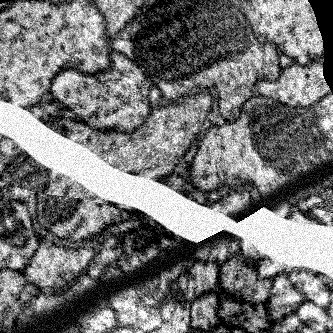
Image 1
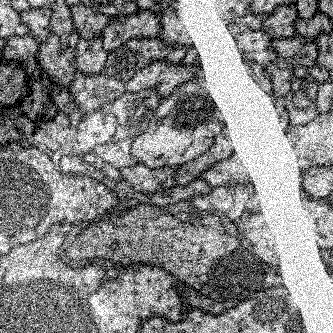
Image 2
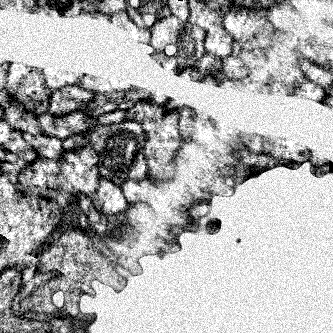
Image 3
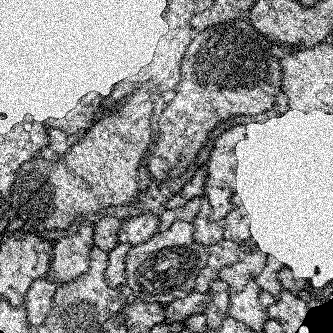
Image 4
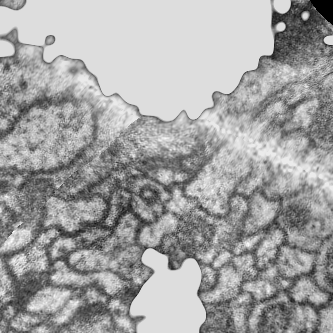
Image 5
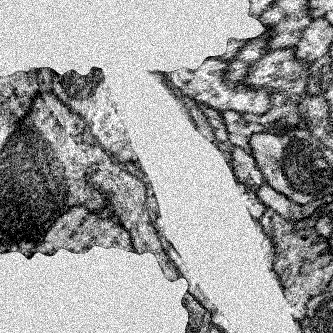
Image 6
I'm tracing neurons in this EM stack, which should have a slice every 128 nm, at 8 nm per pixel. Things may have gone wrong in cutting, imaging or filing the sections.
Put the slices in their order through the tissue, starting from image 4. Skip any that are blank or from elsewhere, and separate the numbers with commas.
4, 6, 2, 1, 3, 5

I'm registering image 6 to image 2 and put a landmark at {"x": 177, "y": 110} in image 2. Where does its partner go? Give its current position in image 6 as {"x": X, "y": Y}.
{"x": 298, "y": 156}

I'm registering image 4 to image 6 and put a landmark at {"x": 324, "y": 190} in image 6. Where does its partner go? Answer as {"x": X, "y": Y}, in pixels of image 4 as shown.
{"x": 143, "y": 292}

